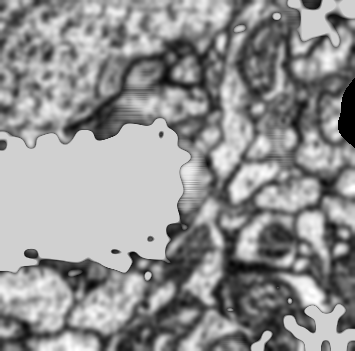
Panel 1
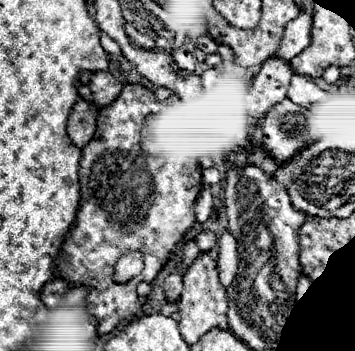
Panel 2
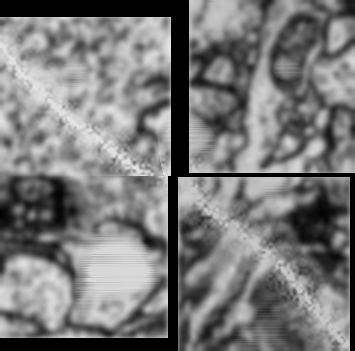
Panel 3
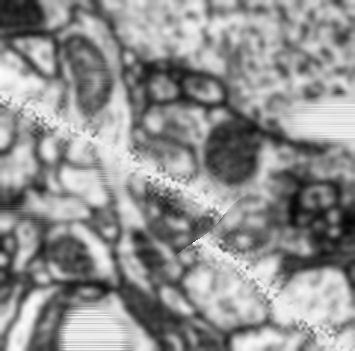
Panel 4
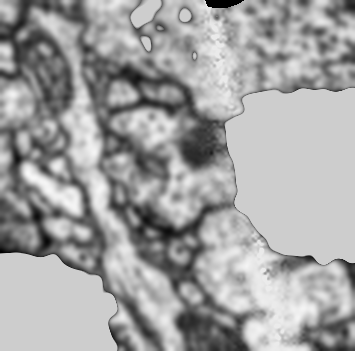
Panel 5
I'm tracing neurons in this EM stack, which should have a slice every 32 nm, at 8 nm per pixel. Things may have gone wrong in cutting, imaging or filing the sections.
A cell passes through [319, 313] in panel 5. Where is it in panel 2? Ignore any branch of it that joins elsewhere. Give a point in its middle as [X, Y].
[149, 348]

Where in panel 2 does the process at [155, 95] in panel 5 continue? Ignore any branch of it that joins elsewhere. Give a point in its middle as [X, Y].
[82, 124]

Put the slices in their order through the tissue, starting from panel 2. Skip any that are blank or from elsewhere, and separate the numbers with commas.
2, 1, 4, 3, 5

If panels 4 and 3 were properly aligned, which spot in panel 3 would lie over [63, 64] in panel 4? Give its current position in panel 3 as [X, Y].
[315, 47]

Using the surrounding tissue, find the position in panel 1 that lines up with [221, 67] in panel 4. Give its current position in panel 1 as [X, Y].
[128, 53]

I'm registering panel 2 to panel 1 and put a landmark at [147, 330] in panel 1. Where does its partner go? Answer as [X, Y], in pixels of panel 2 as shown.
[246, 284]

